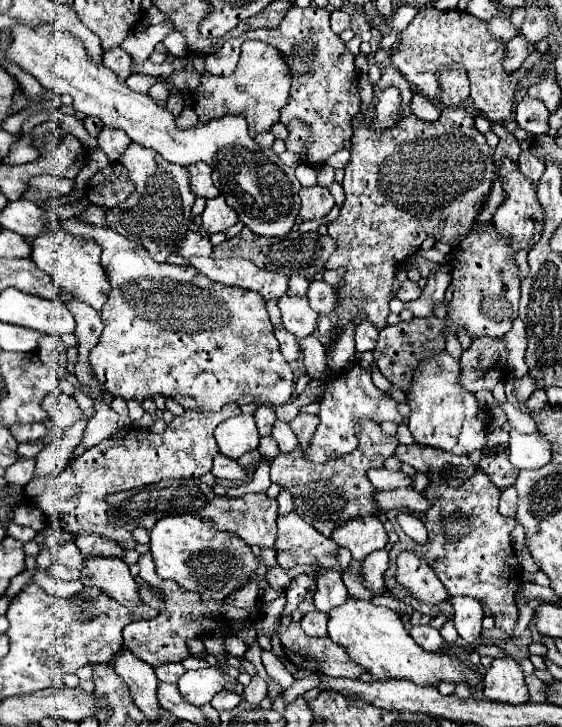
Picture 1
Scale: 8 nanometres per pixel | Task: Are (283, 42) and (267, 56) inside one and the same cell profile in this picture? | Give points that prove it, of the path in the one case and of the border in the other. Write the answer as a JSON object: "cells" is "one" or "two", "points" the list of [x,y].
{"cells":"two","points":[[232,74],[235,72],[240,59],[241,45],[248,40],[262,41],[277,49],[283,56],[291,72],[291,88]]}

